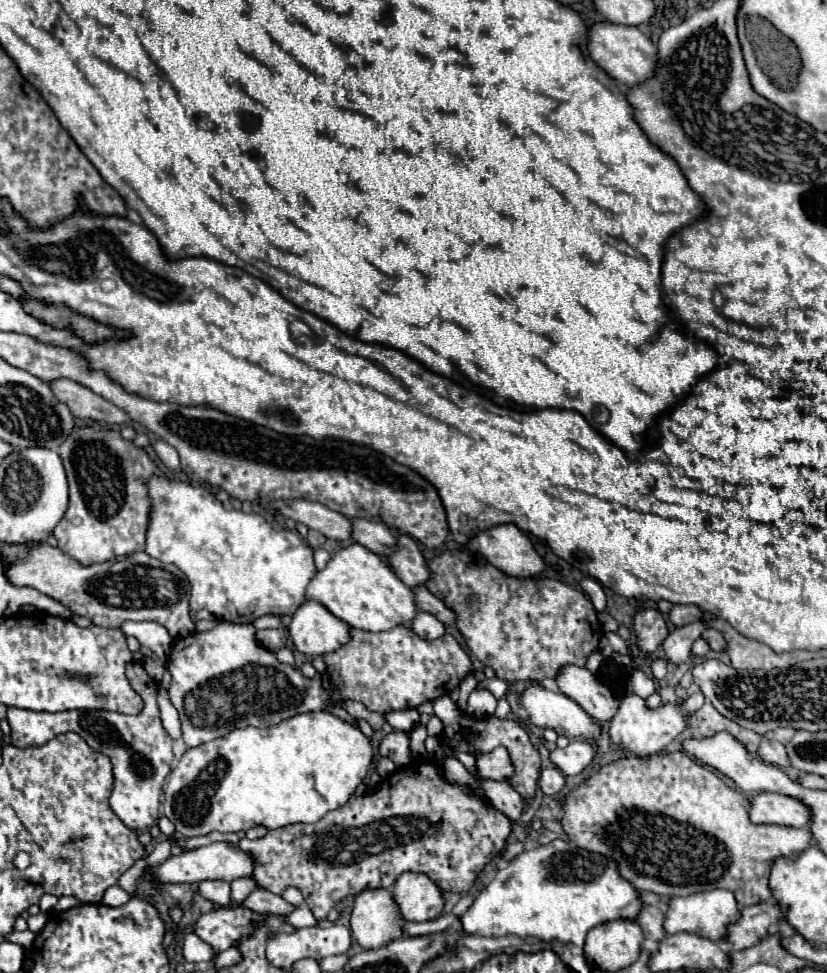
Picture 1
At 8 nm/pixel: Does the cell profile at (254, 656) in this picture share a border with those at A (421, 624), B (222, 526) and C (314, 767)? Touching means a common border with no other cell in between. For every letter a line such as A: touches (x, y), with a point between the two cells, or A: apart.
A: apart
B: touches (234, 622)
C: touches (255, 726)

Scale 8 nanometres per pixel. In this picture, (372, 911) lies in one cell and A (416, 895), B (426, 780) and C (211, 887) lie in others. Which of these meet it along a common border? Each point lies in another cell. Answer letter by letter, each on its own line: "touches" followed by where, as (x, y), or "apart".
A: touches (397, 905)
B: touches (372, 888)
C: apart

